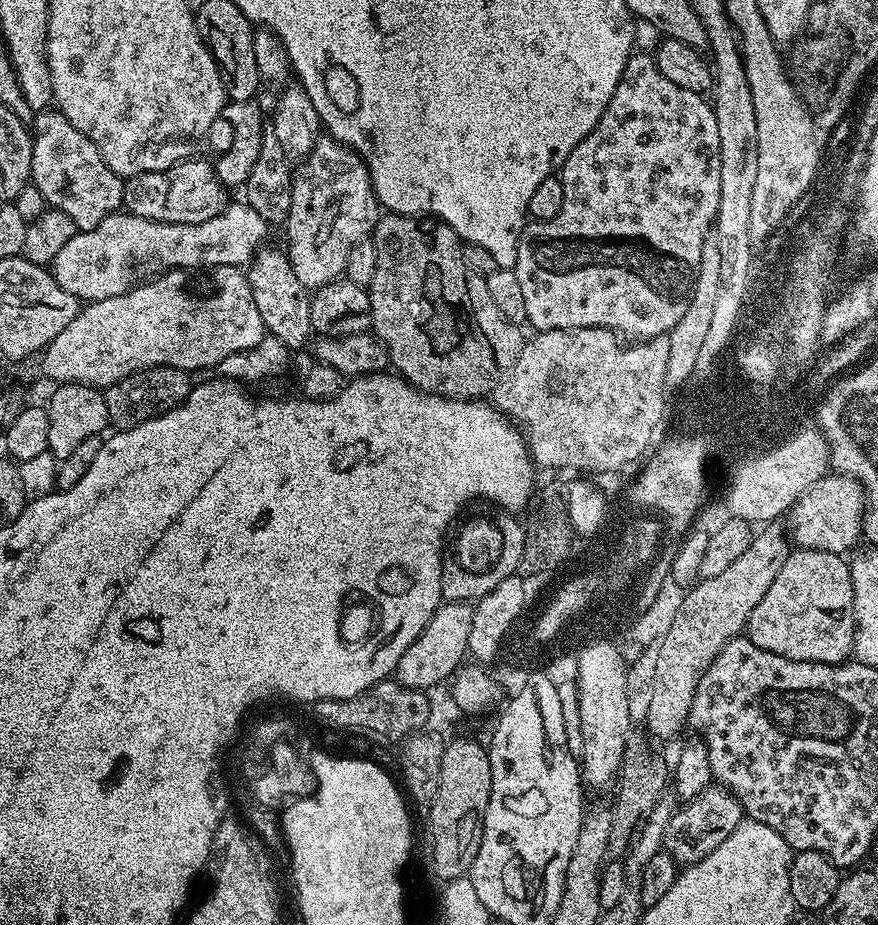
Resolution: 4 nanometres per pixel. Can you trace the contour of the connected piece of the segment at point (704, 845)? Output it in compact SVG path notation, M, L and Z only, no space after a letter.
M713 786L704 788L700 796L677 807L670 818L670 826L664 831L663 851L671 854L677 865L687 866L702 862L710 850L718 850L734 830L738 830L741 820L745 819L744 807L736 801L727 788Z

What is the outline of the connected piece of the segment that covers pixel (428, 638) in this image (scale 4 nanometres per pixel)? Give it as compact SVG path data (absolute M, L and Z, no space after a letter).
M462 600L441 603L440 607L434 610L430 622L426 622L422 634L418 634L418 638L410 642L406 654L398 658L394 678L404 688L413 688L419 692L428 692L443 680L444 683L451 681L456 669L465 663L469 655L470 622L474 622L472 610L473 605Z

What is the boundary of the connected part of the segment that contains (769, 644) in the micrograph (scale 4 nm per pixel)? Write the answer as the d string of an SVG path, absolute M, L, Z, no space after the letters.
M802 548L789 551L778 578L754 606L746 629L748 639L770 654L798 662L842 664L856 646L854 586L849 561L841 553Z

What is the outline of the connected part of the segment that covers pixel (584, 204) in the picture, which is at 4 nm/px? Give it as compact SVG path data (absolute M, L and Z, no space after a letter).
M637 51L626 62L626 70L622 70L622 78L602 114L598 118L598 126L570 150L570 158L560 167L558 173L562 182L562 210L549 220L532 220L525 223L518 242L518 258L514 269L518 278L518 286L522 286L522 298L526 298L526 314L528 324L533 329L549 332L563 328L606 328L609 332L623 334L643 342L653 336L662 336L678 326L682 314L686 314L686 306L690 306L692 291L696 285L698 266L702 262L702 242L713 231L718 214L718 174L720 159L718 158L718 122L711 103L701 93L694 90L682 90L675 82L670 82L662 70L658 70L655 59L644 52Z

